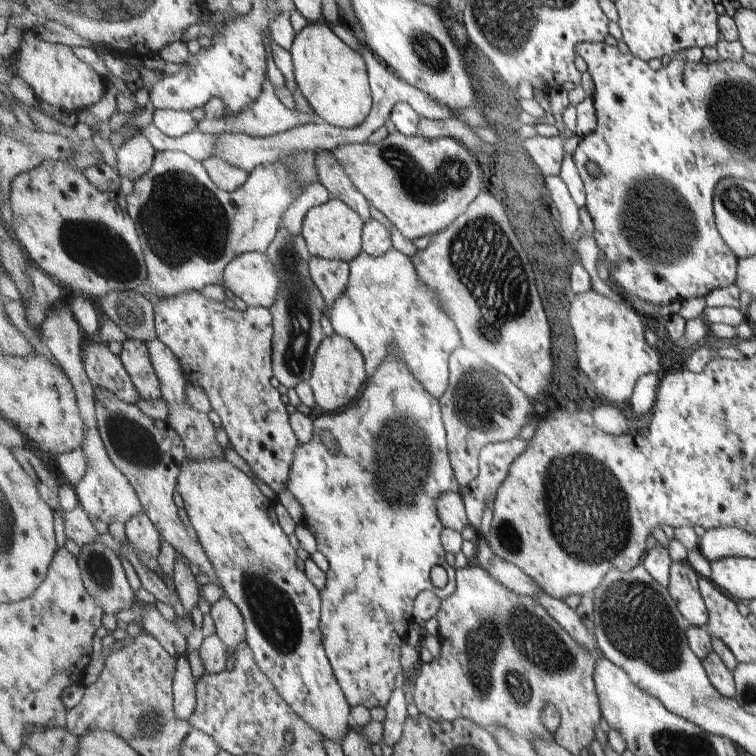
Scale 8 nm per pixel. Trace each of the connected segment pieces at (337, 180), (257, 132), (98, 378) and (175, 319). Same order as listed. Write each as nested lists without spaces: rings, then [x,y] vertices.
[[[317,150],[314,156],[320,182],[329,190],[330,196],[344,200],[363,217],[365,223],[372,219],[367,198],[345,174],[345,167],[336,154],[333,151]]]
[[[265,76],[265,82],[263,82],[263,90],[261,90],[260,98],[252,104],[251,107],[247,107],[244,111],[239,111],[237,114],[229,113],[224,115],[220,119],[207,119],[204,118],[199,122],[196,130],[212,135],[222,135],[223,133],[237,133],[244,134],[250,137],[271,137],[278,133],[285,133],[289,130],[297,130],[307,123],[312,123],[309,120],[309,116],[301,113],[293,113],[291,109],[287,108],[279,98],[277,94],[273,92],[273,85],[271,85],[267,76]]]
[[[86,338],[83,356],[85,370],[95,388],[103,387],[129,404],[139,402],[142,396],[121,356],[115,356],[105,342]]]
[[[190,290],[177,296],[161,297],[154,304],[154,317],[158,338],[181,361],[188,384],[192,387],[199,385],[206,390],[232,448],[249,464],[253,476],[275,493],[287,488],[293,457],[300,440],[290,423],[290,414],[281,392],[271,384],[274,376],[272,344],[275,336],[272,312],[265,307],[248,307],[245,311],[227,308],[223,301],[215,301],[203,296],[201,291]]]

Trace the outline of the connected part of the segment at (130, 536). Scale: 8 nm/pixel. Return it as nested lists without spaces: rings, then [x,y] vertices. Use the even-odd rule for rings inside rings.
[[[141,511],[133,515],[125,523],[125,534],[129,544],[139,551],[146,552],[155,558],[159,554],[159,546],[161,546],[159,535],[161,534],[147,513]]]

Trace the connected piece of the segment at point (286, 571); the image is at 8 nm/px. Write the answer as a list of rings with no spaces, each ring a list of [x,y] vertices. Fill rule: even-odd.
[[[191,457],[183,462],[177,488],[184,508],[190,516],[193,530],[198,534],[209,560],[214,564],[220,584],[243,613],[246,622],[246,642],[253,649],[260,669],[272,680],[276,689],[295,712],[325,739],[343,744],[351,730],[351,704],[344,688],[335,676],[332,661],[324,645],[321,630],[321,590],[297,566],[297,550],[289,535],[279,524],[275,502],[267,498],[257,482],[226,459]]]

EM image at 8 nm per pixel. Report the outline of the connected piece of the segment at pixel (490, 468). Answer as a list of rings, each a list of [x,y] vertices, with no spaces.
[[[513,439],[485,444],[479,451],[479,474],[467,488],[461,489],[470,525],[478,530],[491,496],[497,496],[499,487],[509,474],[515,459],[525,452],[527,440]]]

